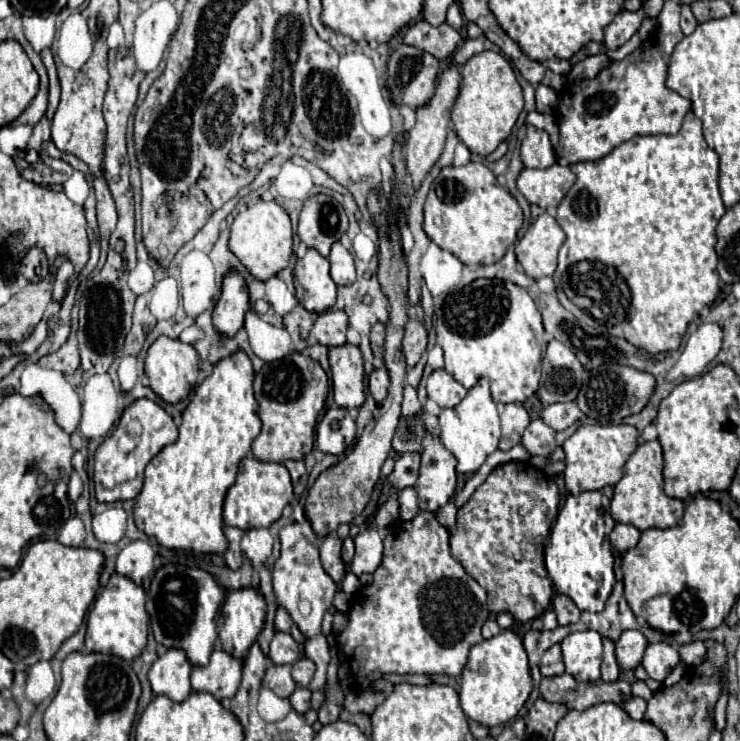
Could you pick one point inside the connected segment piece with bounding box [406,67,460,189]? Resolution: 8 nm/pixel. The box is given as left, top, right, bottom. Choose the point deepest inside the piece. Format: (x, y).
(425, 143)

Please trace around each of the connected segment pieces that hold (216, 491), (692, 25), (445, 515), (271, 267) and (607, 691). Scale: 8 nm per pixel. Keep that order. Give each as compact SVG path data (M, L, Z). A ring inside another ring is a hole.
M238 349L230 357L214 363L212 373L196 387L196 393L182 413L176 443L166 445L148 465L142 493L134 505L136 525L168 549L188 549L198 553L222 553L228 547L222 533L222 503L228 487L234 483L238 463L250 453L252 441L258 437L262 421L258 417L258 401L254 397L254 369L248 355Z
M682 5L682 21L680 21L680 27L682 27L682 33L684 35L690 35L694 29L696 29L696 19L692 15L692 9L690 5Z
M450 499L446 505L442 505L442 507L436 511L436 517L440 519L440 523L444 523L446 529L452 529L454 523L456 523L456 513L458 513L458 507L456 507L454 499Z
M260 199L234 217L228 247L256 279L266 281L288 265L288 259L292 255L292 221L284 207L280 207L276 201Z
M564 673L556 677L544 677L540 683L540 695L548 703L560 703L568 709L584 711L590 705L612 701L622 703L630 697L630 683L616 681L616 683L594 683L590 687L578 685L578 681Z

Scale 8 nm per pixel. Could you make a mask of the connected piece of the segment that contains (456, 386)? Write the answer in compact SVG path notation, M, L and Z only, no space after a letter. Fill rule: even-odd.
M434 371L428 381L428 397L432 401L436 401L442 409L446 407L456 407L464 397L466 397L466 389L446 371Z

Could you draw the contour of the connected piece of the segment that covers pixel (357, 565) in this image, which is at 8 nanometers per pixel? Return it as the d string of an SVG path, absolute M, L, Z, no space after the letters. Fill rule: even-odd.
M376 527L366 529L364 533L356 535L356 555L350 563L350 571L356 577L362 577L364 573L374 573L376 567L382 561L382 537Z

